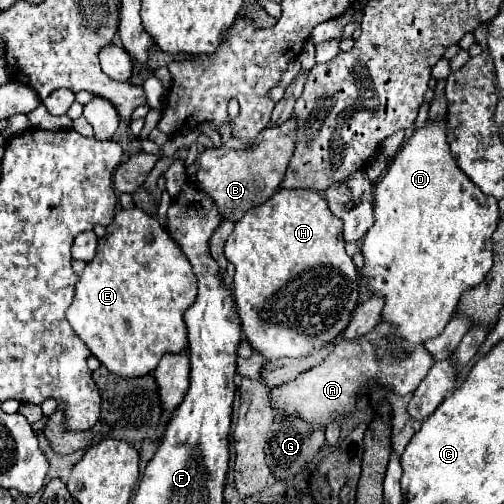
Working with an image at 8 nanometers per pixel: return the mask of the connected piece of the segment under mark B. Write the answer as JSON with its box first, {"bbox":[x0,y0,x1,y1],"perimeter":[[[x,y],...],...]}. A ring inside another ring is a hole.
{"bbox":[195,118,295,222],"perimeter":[[[291,118],[277,128],[265,128],[261,132],[261,144],[257,146],[223,150],[223,152],[219,152],[219,148],[205,148],[195,160],[199,168],[197,184],[201,186],[201,190],[207,190],[207,194],[213,198],[221,220],[235,222],[249,208],[261,206],[277,192],[283,180],[283,168],[287,168],[293,150],[295,150],[295,120]]]}

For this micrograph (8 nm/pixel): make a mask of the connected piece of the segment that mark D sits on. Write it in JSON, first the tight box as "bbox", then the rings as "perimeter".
{"bbox":[359,120,499,356],"perimeter":[[[445,120],[425,124],[407,138],[399,154],[391,160],[387,172],[375,186],[375,224],[367,230],[361,246],[363,268],[359,274],[365,276],[371,294],[385,300],[381,320],[393,326],[391,340],[399,338],[397,348],[393,348],[397,356],[407,356],[425,340],[441,334],[453,318],[461,294],[481,284],[493,262],[491,236],[499,224],[497,200],[483,194],[459,170],[451,156],[445,130]]]}

